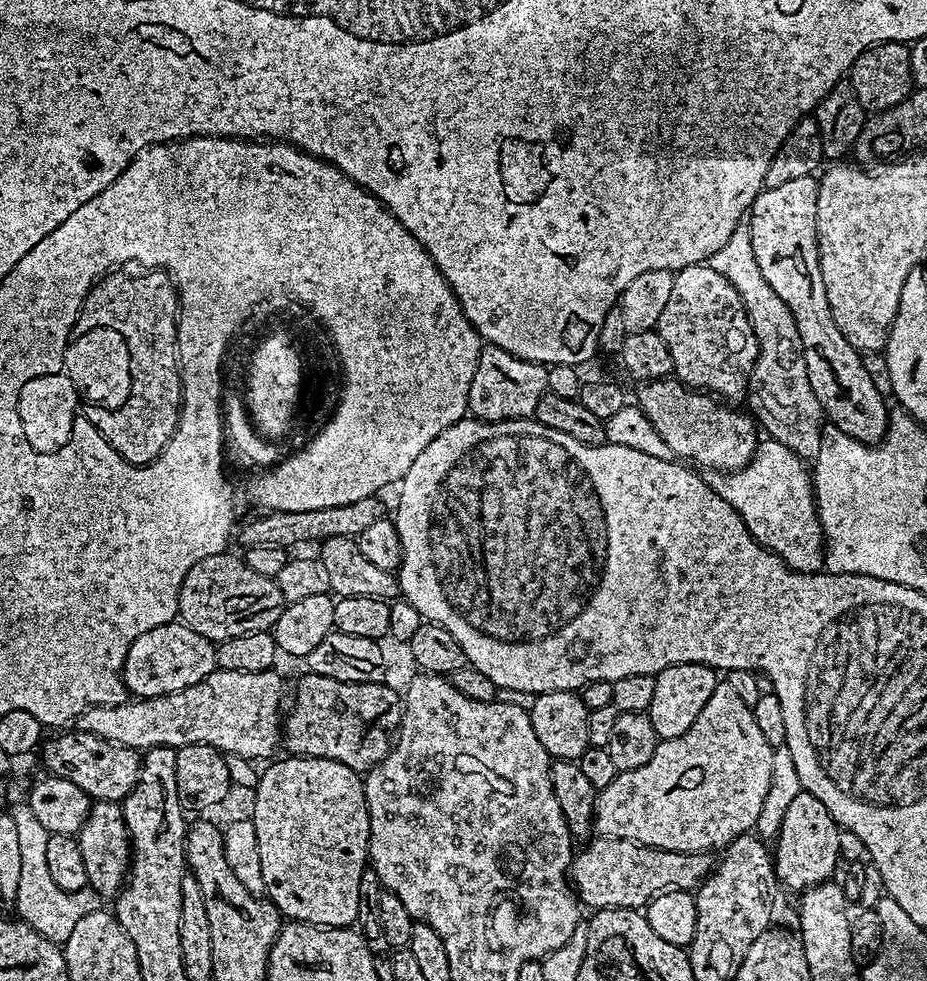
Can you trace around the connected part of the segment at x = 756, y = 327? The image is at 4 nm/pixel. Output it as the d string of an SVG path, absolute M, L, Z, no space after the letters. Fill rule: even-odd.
M741 222L734 234L730 234L726 246L722 246L722 250L718 250L718 254L714 254L707 263L714 270L718 270L718 274L722 274L722 278L726 278L726 282L730 282L734 290L738 290L761 352L768 352L768 348L772 348L772 332L798 332L794 314L786 306L786 302L782 302L782 298L778 298L778 294L770 290L770 282L762 278L758 258L754 258L751 223Z

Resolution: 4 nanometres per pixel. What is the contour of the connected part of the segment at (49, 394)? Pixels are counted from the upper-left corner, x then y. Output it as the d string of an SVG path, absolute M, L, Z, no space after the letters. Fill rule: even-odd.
M64 367L50 370L49 373L25 381L18 394L17 415L15 423L18 426L18 438L24 445L36 449L40 453L62 453L64 448L70 448L78 443L80 432L76 429L76 419L81 418L80 404L82 397L74 382L64 371Z

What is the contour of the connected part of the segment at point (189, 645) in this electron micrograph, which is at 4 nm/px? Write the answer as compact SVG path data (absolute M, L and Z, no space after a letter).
M183 622L163 624L146 634L142 634L128 648L124 659L123 683L129 693L136 698L165 696L178 690L186 690L202 682L212 672L217 671L216 644L208 641L203 631L189 628Z

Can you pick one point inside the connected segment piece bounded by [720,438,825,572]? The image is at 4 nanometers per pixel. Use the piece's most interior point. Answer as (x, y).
(774, 492)

